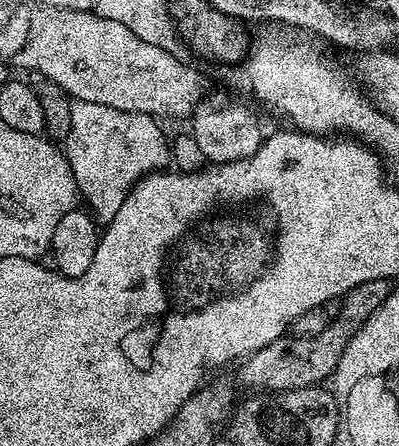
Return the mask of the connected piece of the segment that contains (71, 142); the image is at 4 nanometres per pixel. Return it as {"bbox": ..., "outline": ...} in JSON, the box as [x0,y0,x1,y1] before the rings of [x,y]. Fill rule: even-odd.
{"bbox":[64,112,170,226],"outline":[[[118,112],[111,114],[100,114],[104,116],[100,116],[97,118],[96,122],[98,126],[84,126],[84,122],[80,119],[80,116],[74,116],[71,120],[71,128],[70,134],[67,139],[64,141],[64,153],[68,159],[68,164],[71,167],[71,172],[75,176],[76,189],[77,193],[81,196],[81,199],[86,200],[86,205],[89,208],[89,211],[93,214],[93,217],[101,224],[106,226],[110,221],[113,220],[114,215],[118,214],[118,210],[121,209],[122,202],[128,197],[129,192],[131,191],[133,185],[137,183],[137,181],[147,175],[149,172],[154,172],[160,169],[163,169],[165,165],[169,163],[170,160],[170,140],[169,137],[166,138],[163,130],[160,128],[159,124],[161,124],[155,117],[142,115],[140,113],[133,112]]]}

